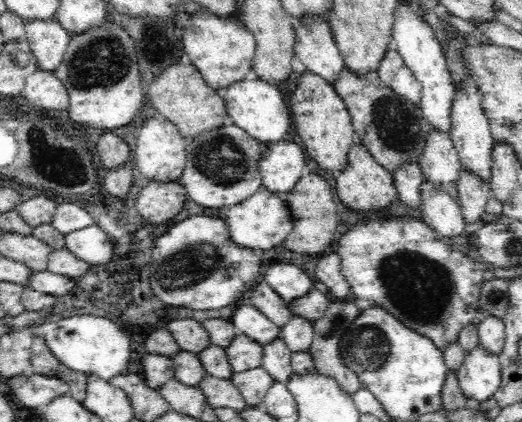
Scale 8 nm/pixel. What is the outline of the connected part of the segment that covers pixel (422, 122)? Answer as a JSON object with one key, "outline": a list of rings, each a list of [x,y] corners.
{"outline":[[[344,66],[333,86],[349,109],[356,140],[365,145],[380,166],[394,174],[409,162],[419,164],[425,153],[426,139],[432,131],[432,124],[424,117],[419,104],[408,102],[384,85],[379,73],[373,70],[358,74]]]}

